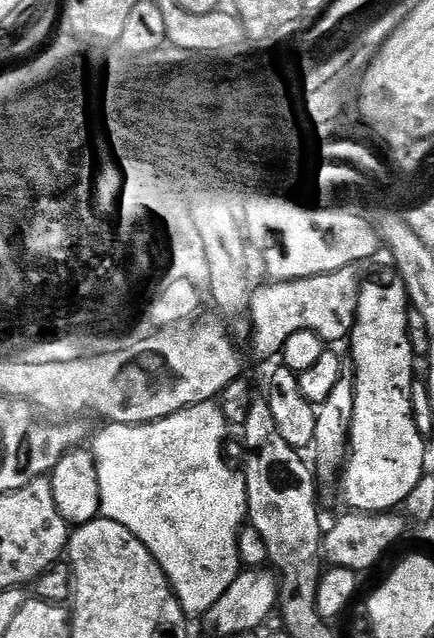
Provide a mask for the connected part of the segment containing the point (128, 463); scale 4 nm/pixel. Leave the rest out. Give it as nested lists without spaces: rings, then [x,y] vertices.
[[[200,400],[195,406],[186,406],[182,410],[177,410],[172,416],[158,418],[154,422],[142,422],[138,426],[110,422],[103,426],[106,427],[95,436],[94,446],[92,445],[96,480],[100,484],[101,517],[116,520],[116,524],[128,528],[128,532],[132,532],[132,536],[136,536],[136,540],[140,540],[140,544],[144,544],[144,548],[148,548],[148,552],[156,560],[156,564],[160,566],[164,576],[170,582],[170,587],[174,589],[174,594],[182,605],[182,611],[187,616],[206,615],[212,608],[212,604],[216,604],[216,600],[220,600],[220,596],[224,596],[224,592],[228,592],[228,588],[237,580],[243,569],[242,557],[238,554],[238,534],[244,529],[244,523],[248,518],[246,513],[246,479],[239,471],[237,474],[222,459],[222,441],[226,438],[226,430],[228,431],[226,417],[222,414],[217,401]]]

